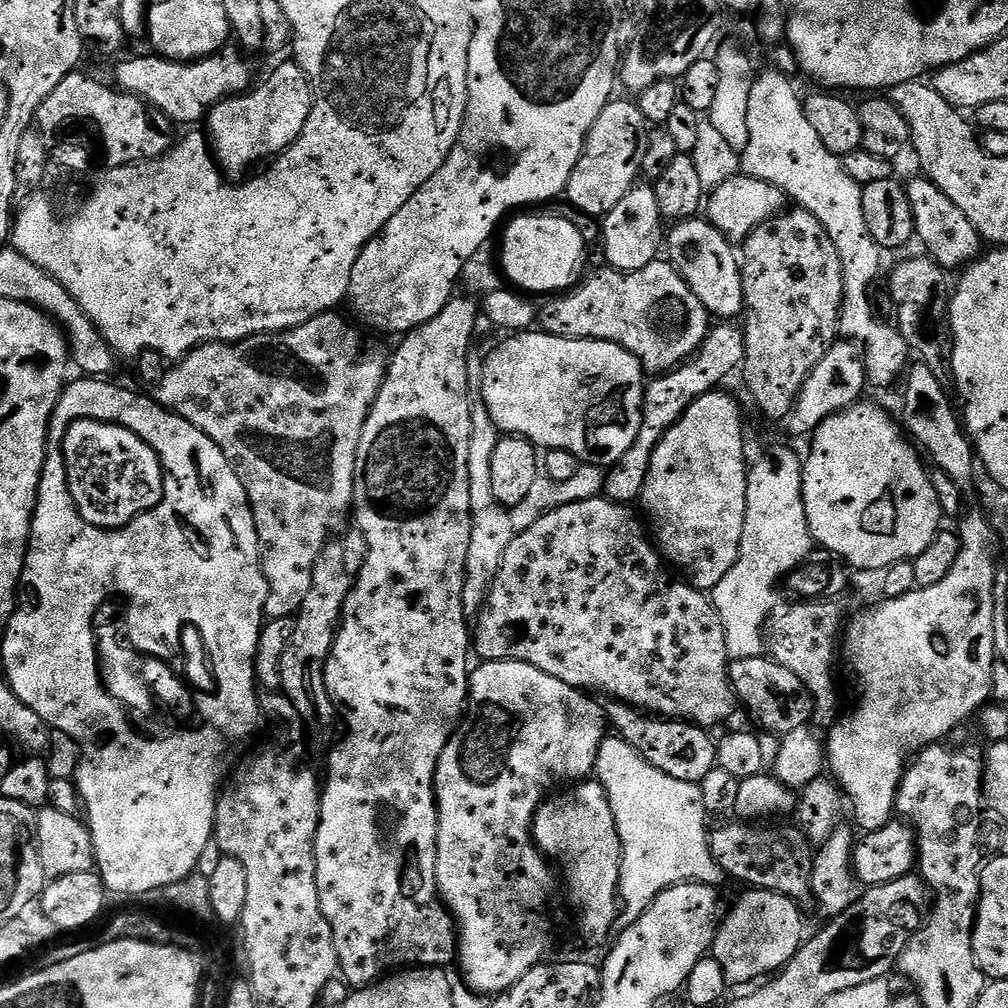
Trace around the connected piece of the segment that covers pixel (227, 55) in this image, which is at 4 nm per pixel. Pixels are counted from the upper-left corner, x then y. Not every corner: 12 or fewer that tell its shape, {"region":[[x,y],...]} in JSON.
{"region":[[228,51],[191,62],[159,54],[117,66],[119,91],[173,125],[196,126],[247,93],[252,72]]}

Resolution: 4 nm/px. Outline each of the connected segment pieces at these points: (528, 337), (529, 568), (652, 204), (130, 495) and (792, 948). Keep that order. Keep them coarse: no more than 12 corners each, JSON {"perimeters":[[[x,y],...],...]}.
{"perimeters":[[[543,330],[487,353],[501,433],[611,469],[646,373],[625,348]],[[631,507],[515,533],[481,661],[712,730],[738,708],[711,599]],[[640,182],[602,218],[607,267],[637,272],[661,255],[666,221]],[[72,423],[79,516],[122,528],[164,499],[156,451],[125,427]],[[748,890],[710,953],[733,985],[779,973],[806,936],[801,905]]]}

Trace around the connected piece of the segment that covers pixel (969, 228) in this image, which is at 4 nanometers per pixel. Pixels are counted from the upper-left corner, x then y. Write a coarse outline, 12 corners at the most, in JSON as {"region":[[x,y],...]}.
{"region":[[906,184],[915,239],[941,268],[982,255],[979,230],[934,186]]}

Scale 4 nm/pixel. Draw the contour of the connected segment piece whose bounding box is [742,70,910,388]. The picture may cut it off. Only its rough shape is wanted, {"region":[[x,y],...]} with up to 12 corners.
{"region":[[791,75],[750,92],[743,175],[822,222],[844,271],[839,335],[888,388],[910,349],[872,317],[882,250],[862,186],[810,127]]}

